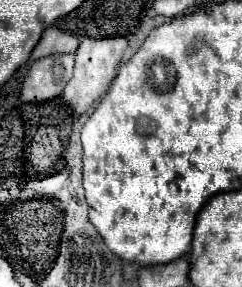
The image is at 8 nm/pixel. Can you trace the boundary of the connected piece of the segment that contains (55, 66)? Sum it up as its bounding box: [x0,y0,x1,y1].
[21,55,73,101]

